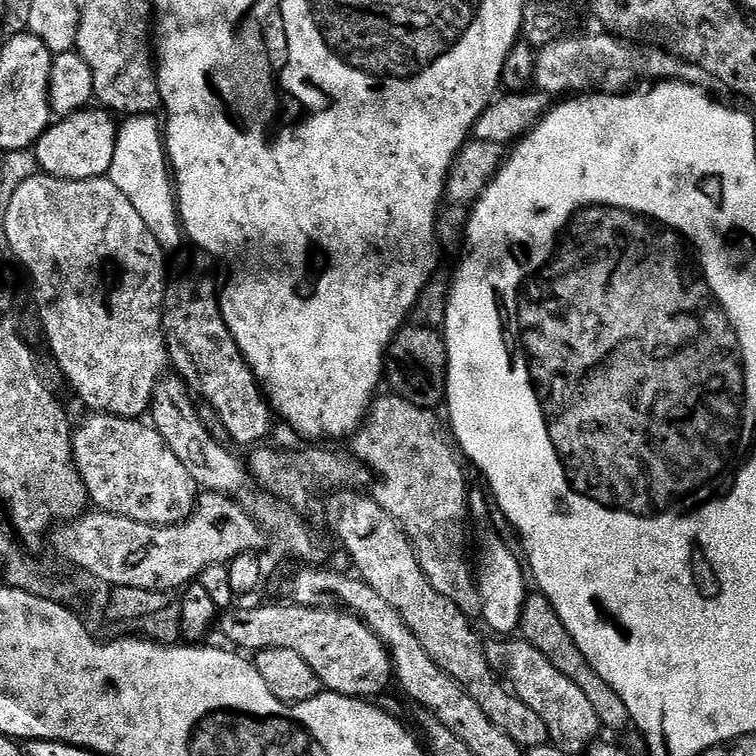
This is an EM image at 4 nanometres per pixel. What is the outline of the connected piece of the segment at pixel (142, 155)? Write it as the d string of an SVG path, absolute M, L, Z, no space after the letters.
M155 115L150 116L130 116L127 117L116 129L116 145L114 146L114 162L110 162L110 170L107 174L107 179L114 182L114 186L118 186L118 190L122 190L122 194L126 194L126 198L130 198L130 202L134 206L134 210L138 210L138 214L142 217L142 222L146 222L146 226L150 226L150 234L154 234L154 238L158 238L158 242L165 250L172 250L180 244L180 236L182 240L182 225L180 223L180 214L178 211L178 193L174 187L174 176L170 171L168 163L168 149L166 147L166 136L162 131L162 124L156 121Z

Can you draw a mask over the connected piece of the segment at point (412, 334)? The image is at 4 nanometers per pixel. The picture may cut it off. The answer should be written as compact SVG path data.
M405 326L393 336L384 362L386 384L406 402L419 408L439 409L448 391L448 347L434 328Z

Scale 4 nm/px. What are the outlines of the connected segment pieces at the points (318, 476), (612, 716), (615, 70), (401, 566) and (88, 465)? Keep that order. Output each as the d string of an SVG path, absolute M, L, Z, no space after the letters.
M256 446L251 449L252 457L247 457L246 460L248 471L263 491L277 496L297 510L304 510L319 492L332 492L335 488L364 490L374 480L367 466L347 451L331 452L328 449L331 447L328 446L308 446L312 448L304 448L301 452L287 452L284 448L268 447Z
M539 594L526 596L518 632L523 640L534 646L534 650L542 650L542 654L546 654L546 658L550 658L550 662L558 670L562 670L562 674L566 674L566 678L570 678L570 682L574 682L574 686L578 686L582 694L586 694L586 698L590 698L590 706L594 706L594 714L598 714L601 725L607 731L609 728L612 732L620 732L624 727L632 724L630 710L626 710L626 702L622 702L622 698L618 698L618 693L611 686L606 686L602 678L598 678L590 662L582 658L582 650L574 646L574 638L570 638L570 630L562 626L562 618L558 618L558 610L550 606L545 596Z
M615 34L604 36L571 36L551 42L535 53L534 84L539 91L553 98L565 94L592 94L611 92L623 94L629 91L631 80L640 82L663 82L679 80L682 84L708 86L713 83L712 76L694 62L686 62L681 56L659 46L647 48L644 42L629 42Z
M348 494L345 496L348 497L341 502L332 524L336 527L337 538L344 543L343 551L346 553L355 575L370 586L374 586L375 592L385 602L390 602L390 606L394 606L394 610L398 610L398 614L402 614L406 626L410 630L414 630L414 638L418 638L418 642L422 642L426 654L430 654L430 658L434 658L434 662L438 662L440 669L446 674L450 674L450 678L454 678L460 683L466 690L466 694L470 694L470 698L474 698L474 702L478 702L478 706L482 706L486 718L490 718L490 722L494 722L494 726L498 726L498 730L506 730L506 734L510 734L510 738L514 738L514 742L518 742L520 747L525 750L549 743L546 722L542 722L542 718L538 718L538 714L534 714L534 710L530 710L530 706L526 706L526 702L519 700L490 666L484 653L485 641L483 639L480 641L479 634L472 629L475 628L473 621L469 620L466 614L462 614L462 610L458 610L458 606L454 606L454 602L450 602L450 598L442 598L442 594L438 594L438 590L434 590L434 586L430 586L430 582L418 562L416 551L408 541L408 536L402 525L393 516L386 514L386 510L382 510L382 506L378 506L376 500L367 495Z
M89 415L84 425L72 433L72 460L80 471L82 482L88 491L89 501L97 509L115 516L125 516L143 524L181 524L196 508L198 489L186 466L158 434L151 423L140 418L123 416Z

